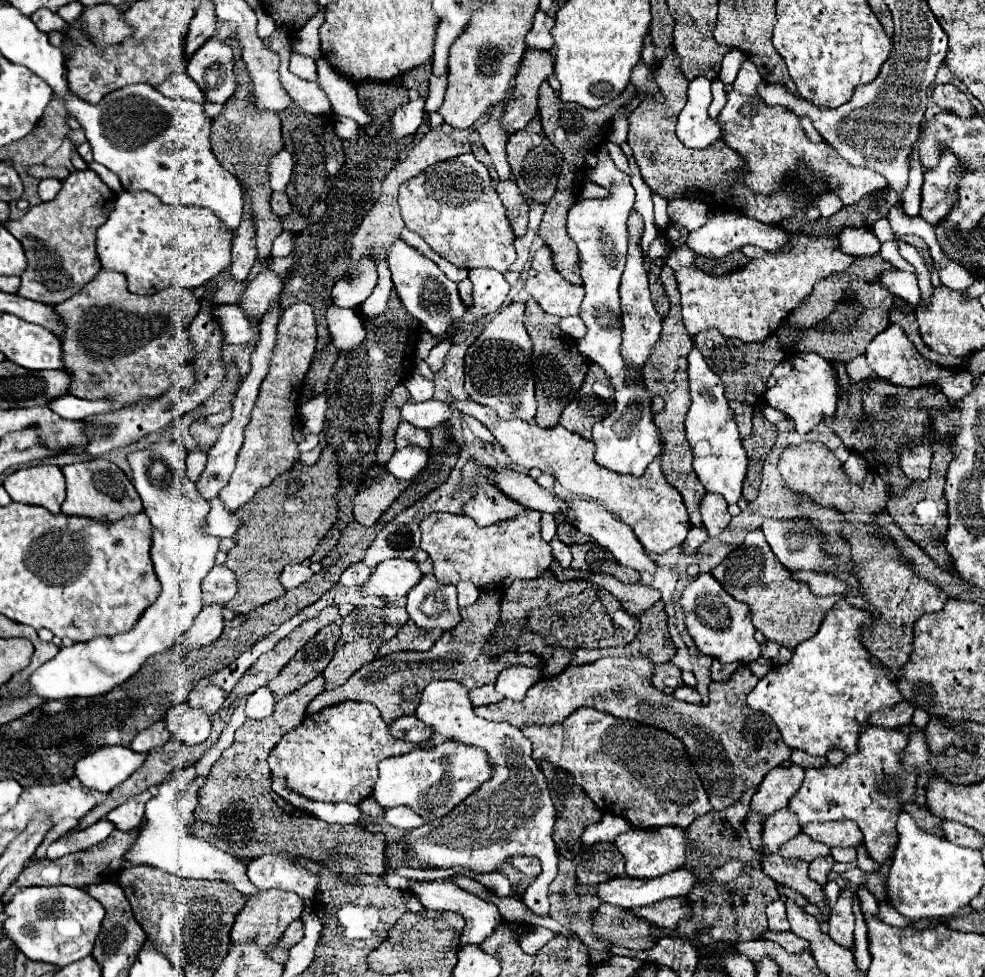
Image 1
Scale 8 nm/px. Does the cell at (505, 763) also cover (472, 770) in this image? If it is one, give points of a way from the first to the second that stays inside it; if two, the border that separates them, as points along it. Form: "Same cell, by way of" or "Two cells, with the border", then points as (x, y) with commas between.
Two cells, with the border (479, 789), (488, 780), (491, 780), (492, 776), (495, 774), (495, 766), (491, 763), (491, 758), (488, 756), (488, 753), (483, 748)

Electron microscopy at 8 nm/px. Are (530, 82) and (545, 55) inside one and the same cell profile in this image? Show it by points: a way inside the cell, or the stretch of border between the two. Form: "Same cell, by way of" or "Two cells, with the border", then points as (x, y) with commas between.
Same cell, by way of (533, 69)

